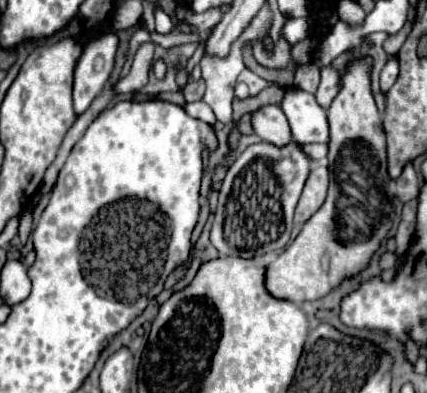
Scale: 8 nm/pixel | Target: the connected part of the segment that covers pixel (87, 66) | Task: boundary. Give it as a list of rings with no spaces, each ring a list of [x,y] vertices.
[[[108,32],[90,40],[74,72],[74,112],[80,116],[108,82],[118,50],[118,34]]]

